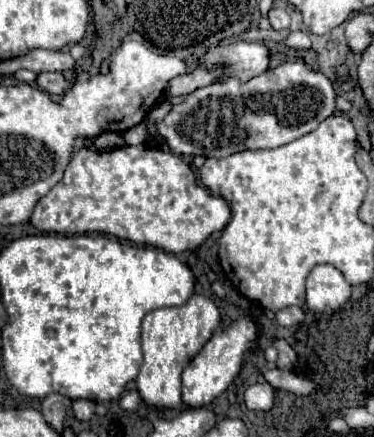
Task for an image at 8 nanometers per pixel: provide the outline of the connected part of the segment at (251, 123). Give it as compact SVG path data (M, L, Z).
M302 61L280 63L278 67L272 67L262 75L256 75L254 79L248 79L244 83L234 77L224 77L216 79L208 87L196 89L186 97L184 103L178 103L170 109L166 119L158 125L158 131L160 137L164 137L170 149L178 155L226 157L244 149L256 151L256 149L280 147L314 131L326 117L330 117L336 111L334 97L336 95L332 83L324 73L308 69Z

